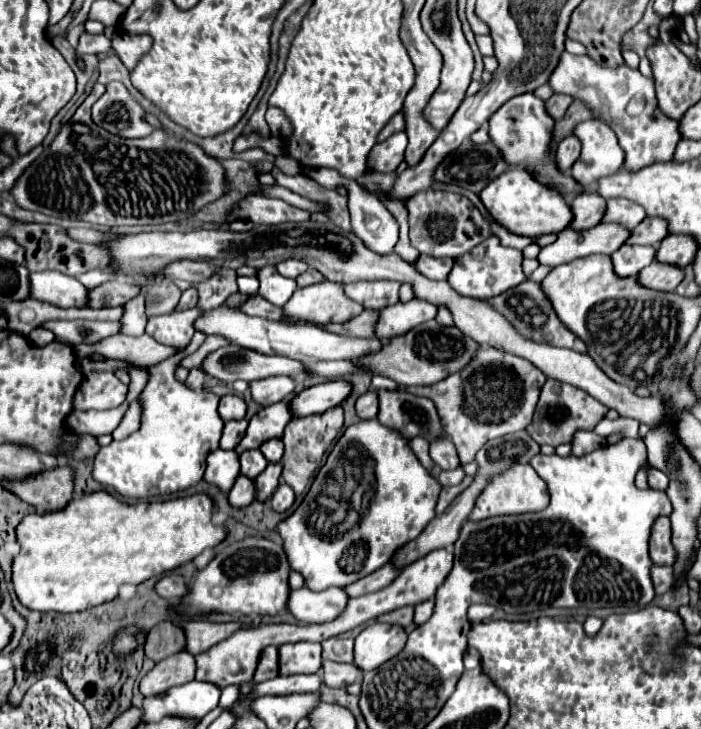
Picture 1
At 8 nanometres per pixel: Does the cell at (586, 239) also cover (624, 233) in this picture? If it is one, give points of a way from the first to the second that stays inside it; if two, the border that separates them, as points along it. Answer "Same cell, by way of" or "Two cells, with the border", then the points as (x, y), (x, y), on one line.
Same cell, by way of (605, 233)

